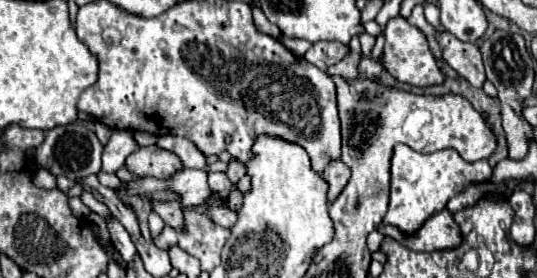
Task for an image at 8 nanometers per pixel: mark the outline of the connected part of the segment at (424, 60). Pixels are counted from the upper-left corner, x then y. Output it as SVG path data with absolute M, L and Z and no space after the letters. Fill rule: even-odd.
M394 17L388 21L388 25L384 27L384 55L382 55L382 63L384 67L390 71L390 75L394 75L400 83L408 83L408 85L418 85L418 87L426 87L432 83L442 83L444 77L436 67L436 61L430 53L428 41L424 37L424 33L418 27L412 27L406 19Z

